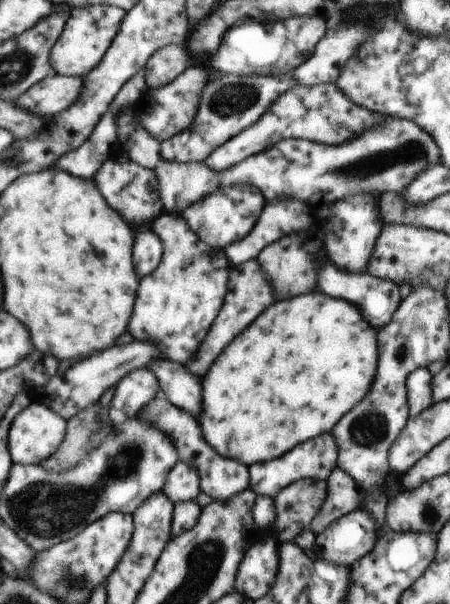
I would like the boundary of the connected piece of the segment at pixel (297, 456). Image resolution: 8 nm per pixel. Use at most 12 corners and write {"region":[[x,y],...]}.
{"region":[[333,434],[249,466],[249,488],[274,498],[300,479],[337,468]]}

